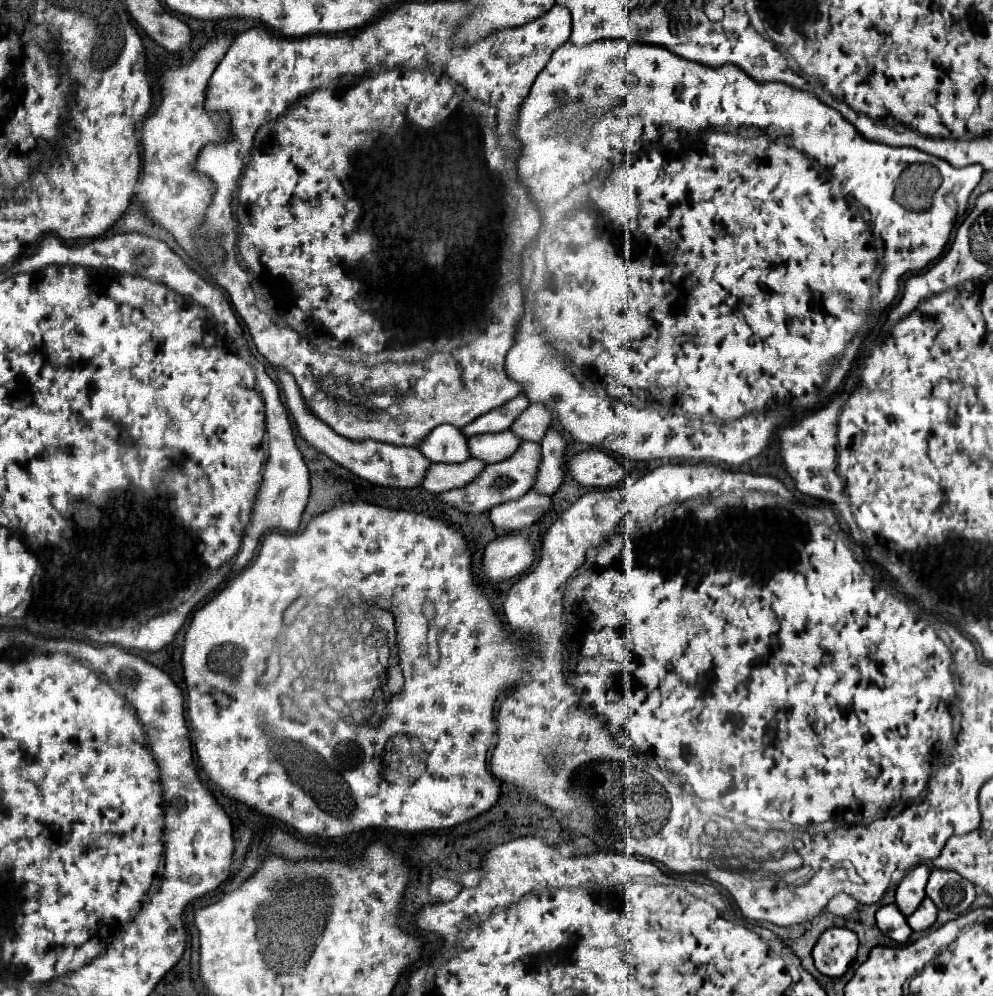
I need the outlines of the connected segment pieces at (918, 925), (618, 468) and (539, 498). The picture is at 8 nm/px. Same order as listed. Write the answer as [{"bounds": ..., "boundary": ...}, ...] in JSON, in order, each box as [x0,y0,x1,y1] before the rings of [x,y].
[{"bounds":[907,898,937,932],"boundary":[[[925,898],[919,904],[919,908],[907,918],[907,922],[915,932],[921,932],[921,930],[927,930],[935,922],[935,918],[937,918],[937,906],[933,904],[933,900]]]},{"bounds":[567,450,625,488],"boundary":[[[583,450],[575,454],[567,462],[567,470],[571,472],[577,484],[589,488],[617,486],[625,476],[625,468],[601,450]]]},{"bounds":[489,490,551,532],"boundary":[[[529,490],[519,500],[495,506],[489,512],[489,518],[495,528],[505,530],[505,532],[517,532],[535,524],[549,510],[549,506],[551,506],[549,496]]]}]

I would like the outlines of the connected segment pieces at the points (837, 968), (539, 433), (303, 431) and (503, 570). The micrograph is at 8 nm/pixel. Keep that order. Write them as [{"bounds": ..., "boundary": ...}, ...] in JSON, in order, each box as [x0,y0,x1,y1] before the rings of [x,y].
[{"bounds":[813,928,857,978],"boundary":[[[829,928],[813,946],[815,968],[831,978],[843,976],[857,954],[857,936],[847,928]]]},{"bounds":[511,404,553,442],"boundary":[[[531,404],[511,426],[519,440],[539,442],[553,422],[553,414],[543,404]]]},{"bounds":[277,370,429,488],"boundary":[[[277,370],[279,384],[287,398],[287,408],[291,410],[297,430],[301,434],[301,438],[311,444],[315,450],[323,452],[327,458],[331,458],[333,462],[345,466],[349,472],[353,472],[355,476],[369,480],[373,484],[379,486],[389,486],[389,488],[415,488],[421,484],[421,480],[425,478],[425,472],[429,468],[429,460],[413,446],[393,446],[393,444],[383,444],[383,442],[373,442],[373,440],[349,440],[339,436],[337,432],[333,432],[325,422],[321,422],[305,404],[299,386],[295,384],[293,376],[287,374],[285,370]]]},{"bounds":[481,534,533,582],"boundary":[[[507,534],[485,546],[481,572],[491,582],[505,582],[533,564],[533,546],[523,534]]]}]

